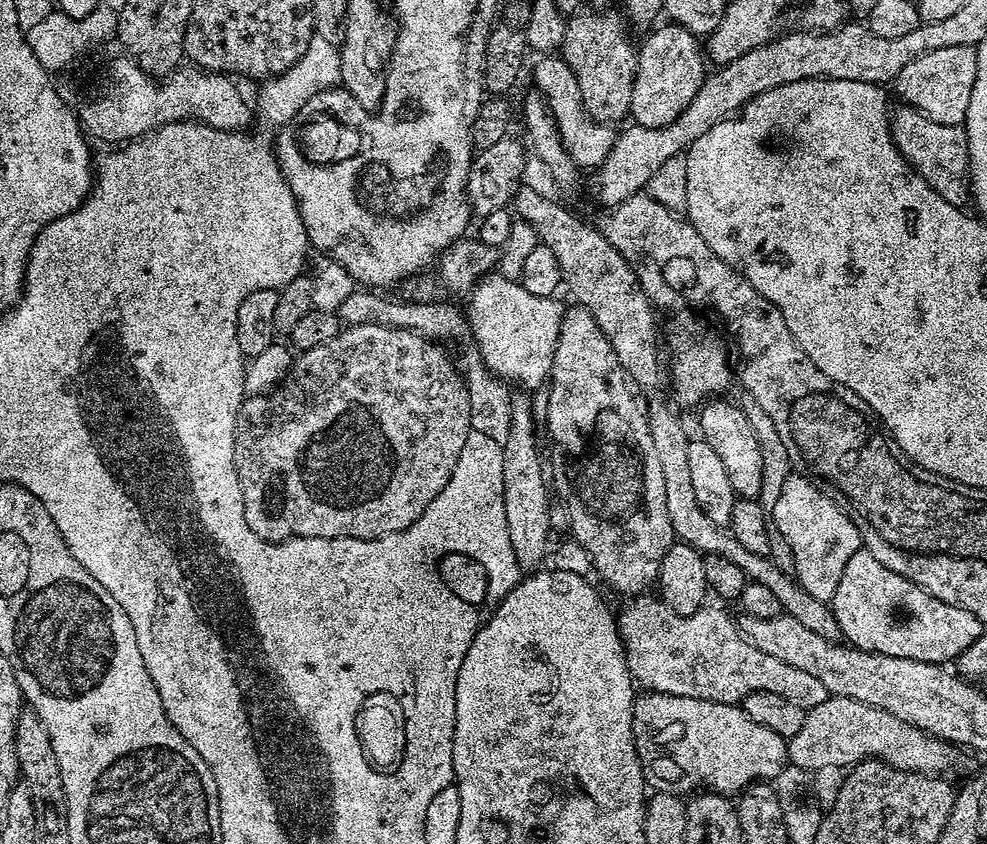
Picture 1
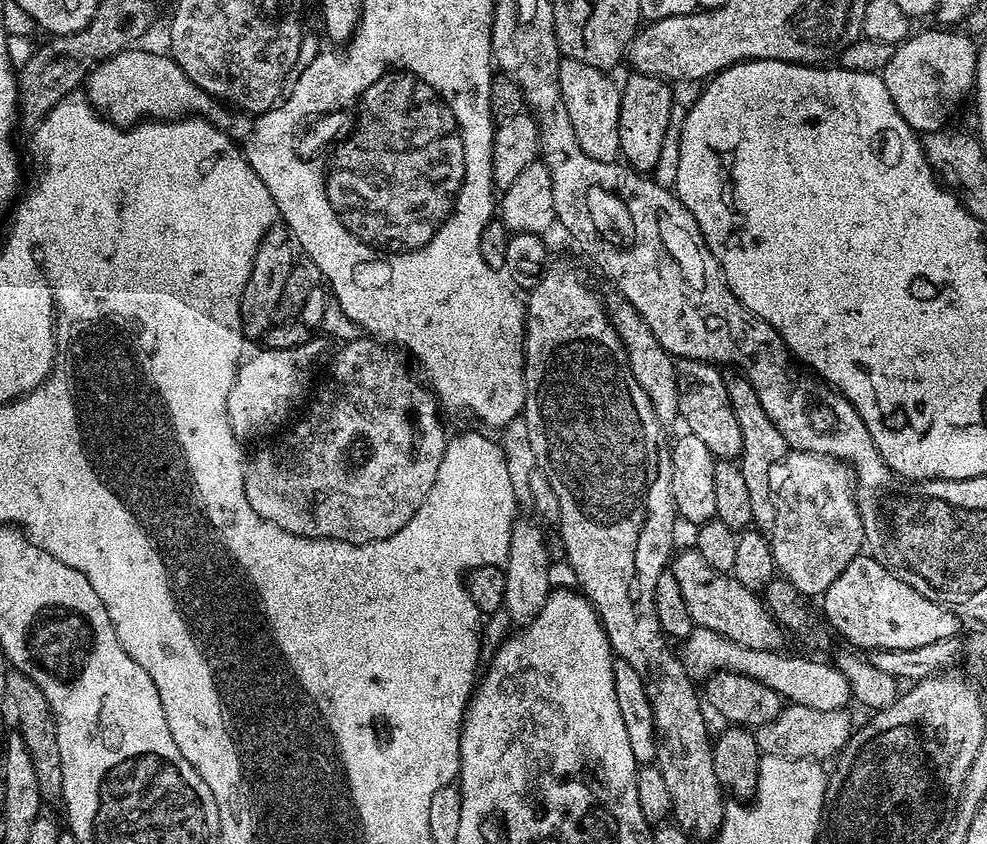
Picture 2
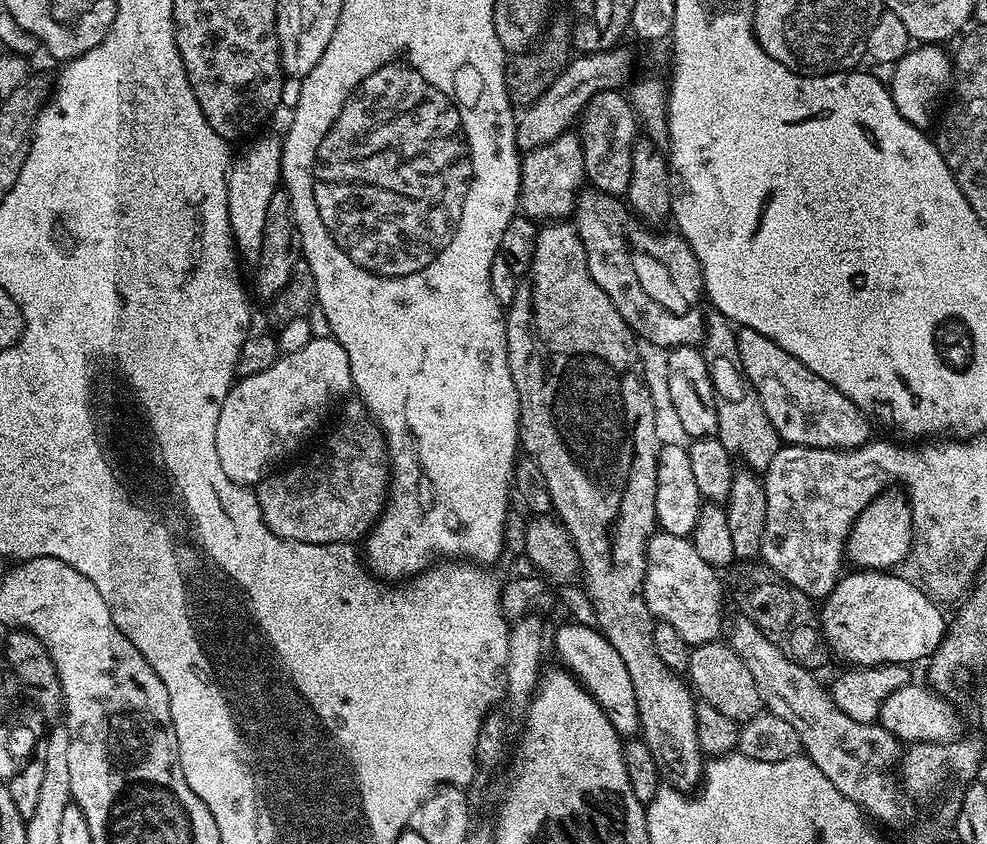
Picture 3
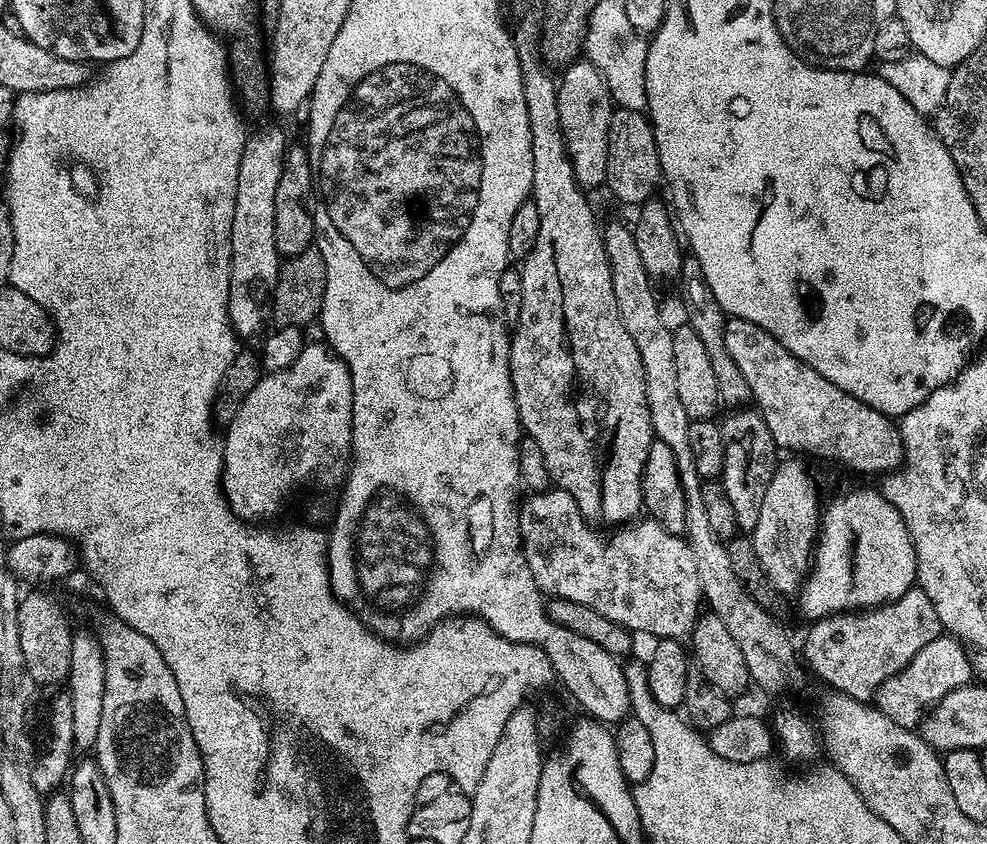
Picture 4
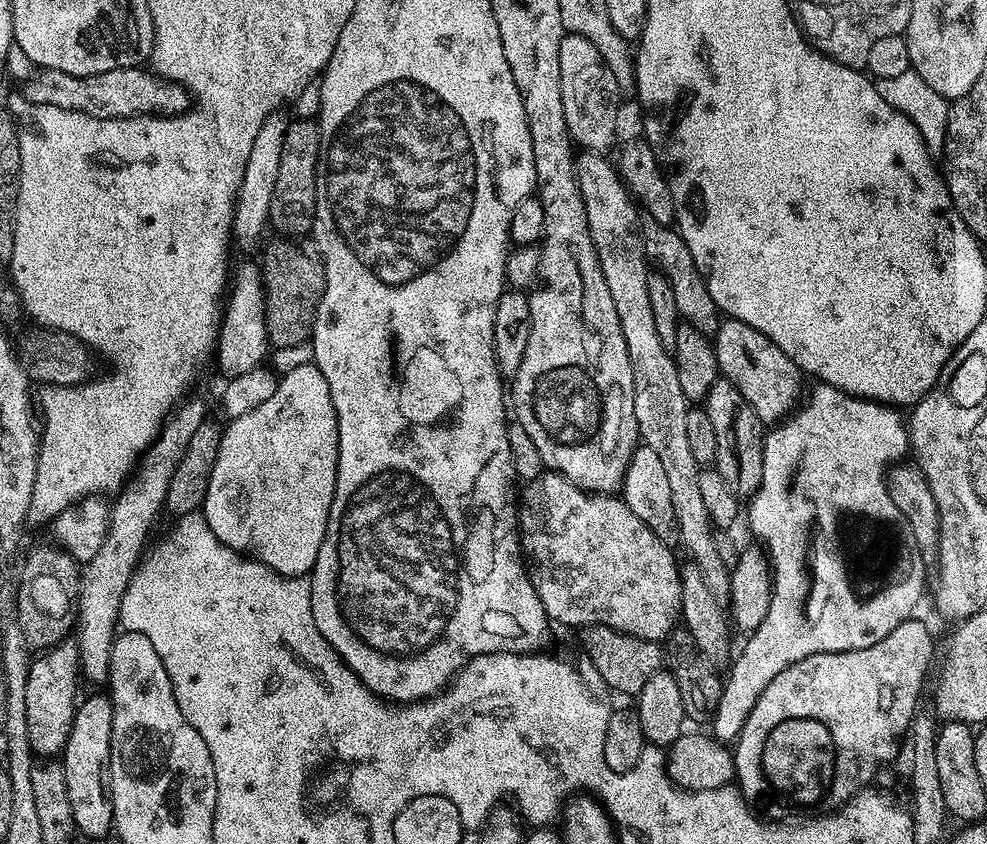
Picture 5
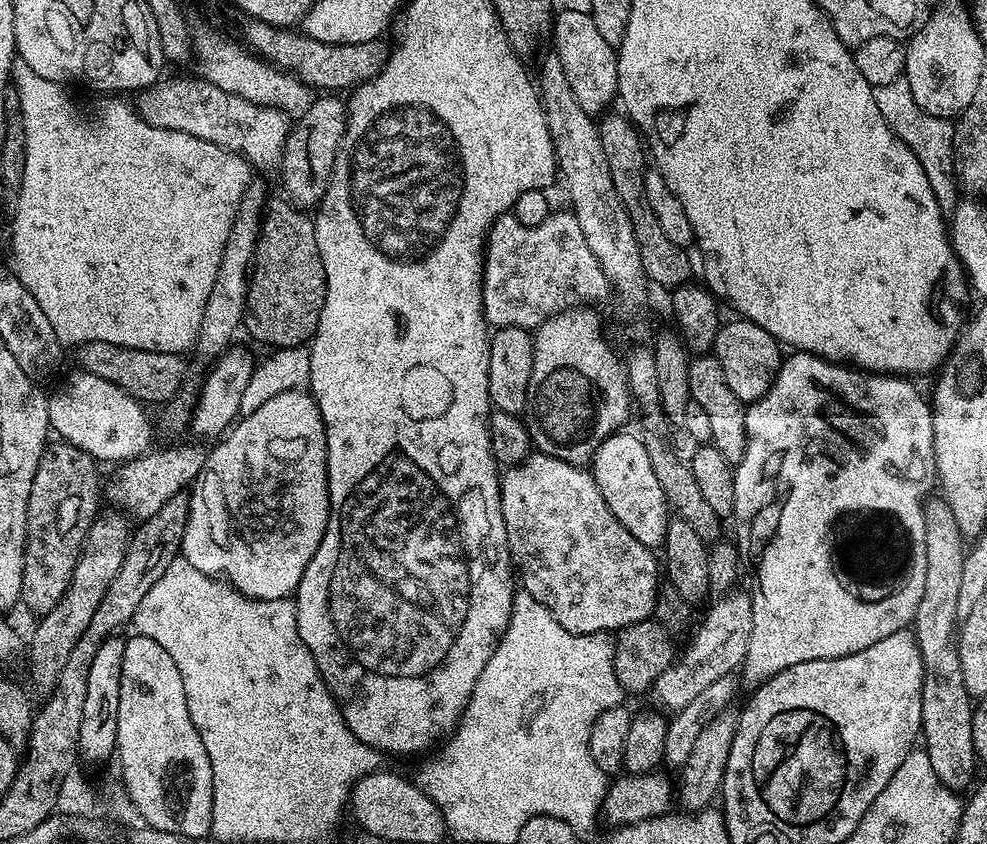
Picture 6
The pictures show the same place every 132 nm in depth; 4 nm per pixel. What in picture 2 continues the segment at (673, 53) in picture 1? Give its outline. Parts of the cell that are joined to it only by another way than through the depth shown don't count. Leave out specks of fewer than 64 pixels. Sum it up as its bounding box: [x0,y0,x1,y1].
[618,75,672,174]

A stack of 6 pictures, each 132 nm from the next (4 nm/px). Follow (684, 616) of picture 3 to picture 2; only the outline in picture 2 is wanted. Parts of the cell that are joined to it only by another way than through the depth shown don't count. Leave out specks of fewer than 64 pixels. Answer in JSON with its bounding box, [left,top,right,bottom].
[670,550,785,650]

